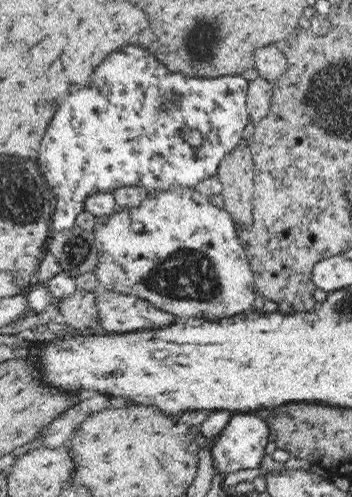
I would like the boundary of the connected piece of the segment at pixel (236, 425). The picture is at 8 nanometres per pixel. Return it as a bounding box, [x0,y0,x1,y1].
[211,412,268,476]

